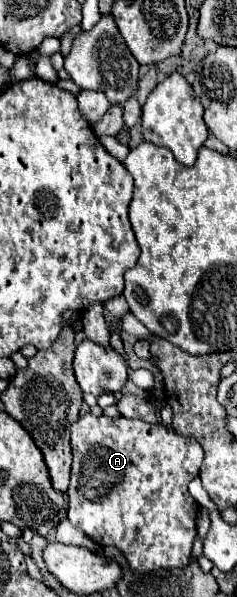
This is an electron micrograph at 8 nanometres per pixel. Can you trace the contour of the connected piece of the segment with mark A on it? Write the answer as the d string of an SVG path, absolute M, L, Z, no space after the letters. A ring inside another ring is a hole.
M82 415L72 425L72 481L68 489L68 519L98 545L118 547L130 567L138 573L156 569L186 567L192 561L192 543L196 539L198 503L190 497L188 485L200 475L204 451L194 437L176 433L164 423L146 423L142 419L110 419L106 415Z

